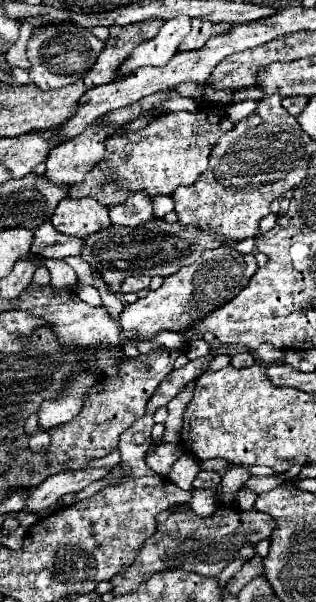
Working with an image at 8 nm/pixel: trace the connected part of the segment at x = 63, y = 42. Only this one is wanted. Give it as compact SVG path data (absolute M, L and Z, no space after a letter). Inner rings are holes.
M42 26L36 28L28 40L28 60L30 60L30 80L40 86L42 90L50 88L60 88L78 82L84 72L88 72L98 54L102 52L104 42L96 38L88 28L82 26Z

